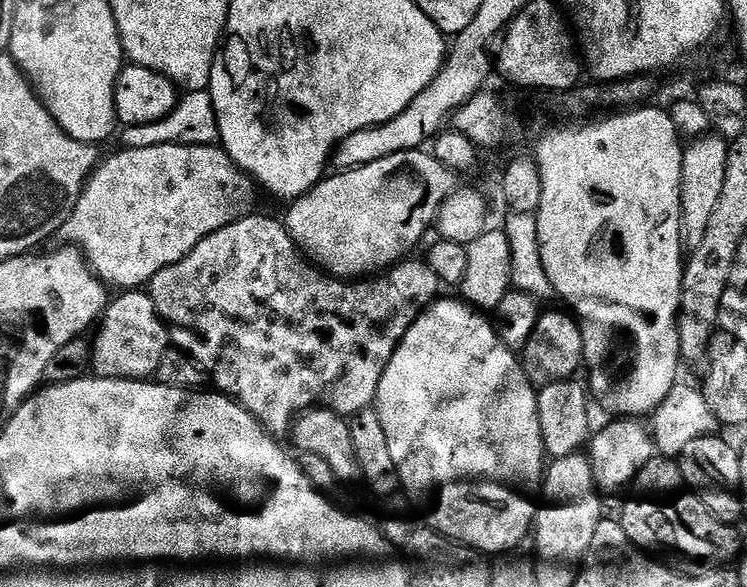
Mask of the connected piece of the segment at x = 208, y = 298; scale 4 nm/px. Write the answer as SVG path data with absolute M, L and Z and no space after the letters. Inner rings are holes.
M253 214L243 216L238 222L202 238L202 242L198 242L198 246L194 246L194 250L190 250L190 254L182 258L182 262L174 262L174 266L158 270L150 285L150 295L158 314L170 329L171 343L188 356L193 356L208 371L209 381L214 385L215 391L239 402L269 434L280 438L283 432L285 435L291 429L293 420L309 408L317 406L331 408L333 412L351 418L363 408L373 407L378 386L382 382L382 374L386 366L390 366L390 358L394 358L394 350L398 350L406 330L410 330L410 326L418 319L420 313L441 295L442 285L438 274L434 274L434 270L430 270L430 266L423 259L412 259L416 258L401 260L383 274L376 274L359 282L345 282L343 279L329 276L309 263L279 219L271 220L268 216Z

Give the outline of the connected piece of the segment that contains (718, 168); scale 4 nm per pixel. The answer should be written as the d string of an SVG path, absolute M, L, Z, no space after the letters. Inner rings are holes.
M715 134L697 136L689 144L692 145L684 148L680 175L680 237L684 240L685 249L691 250L702 243L718 197L722 194L722 186L726 183L726 158L730 144L723 136Z

